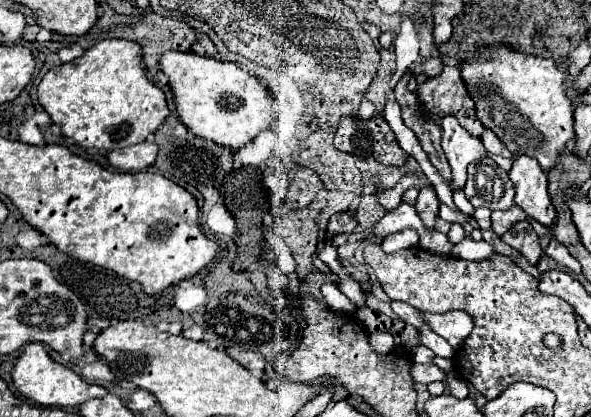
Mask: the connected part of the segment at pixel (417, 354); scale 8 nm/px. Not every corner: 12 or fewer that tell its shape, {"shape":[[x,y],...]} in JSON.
{"shape":[[424,345],[412,353],[412,361],[432,364],[435,354]]}

